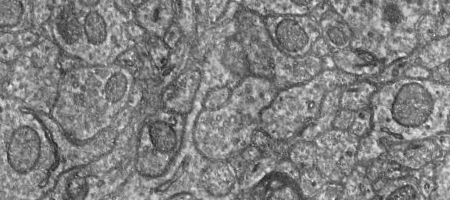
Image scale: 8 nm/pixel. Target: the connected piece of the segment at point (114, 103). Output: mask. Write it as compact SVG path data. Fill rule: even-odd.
M117 62L109 66L81 64L63 73L50 116L72 140L78 143L89 141L102 130L112 127L118 112L128 106L135 81L136 75Z

